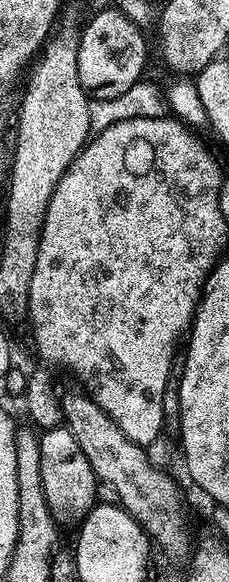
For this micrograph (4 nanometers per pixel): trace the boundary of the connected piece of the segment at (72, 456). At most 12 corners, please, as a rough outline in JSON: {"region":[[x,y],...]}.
{"region":[[66,426],[43,431],[40,474],[57,525],[83,523],[96,475]]}

